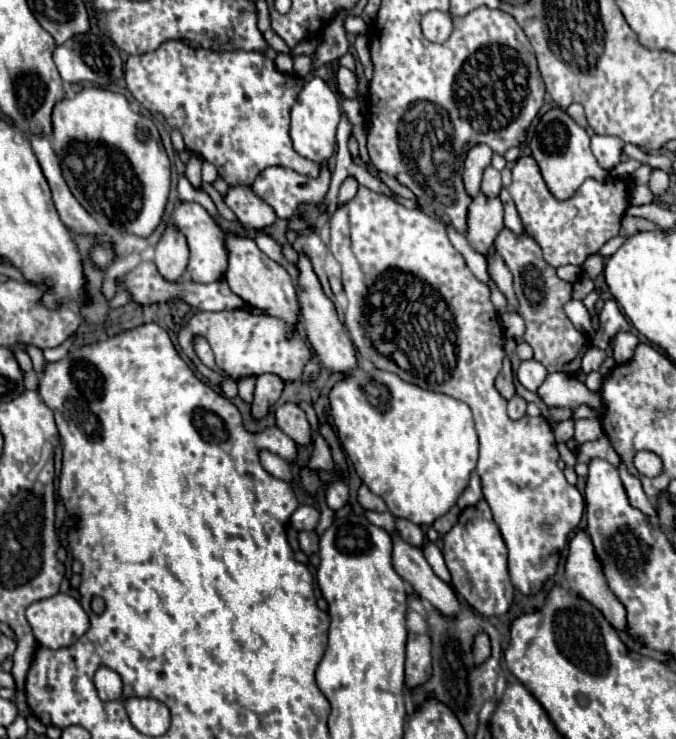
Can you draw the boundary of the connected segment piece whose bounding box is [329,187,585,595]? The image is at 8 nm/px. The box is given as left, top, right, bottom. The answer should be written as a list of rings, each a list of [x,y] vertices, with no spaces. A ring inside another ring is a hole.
[[[359,187],[357,195],[331,215],[329,249],[341,263],[343,289],[349,301],[345,327],[361,357],[369,359],[381,371],[399,375],[407,383],[427,391],[445,393],[471,407],[479,435],[477,473],[483,481],[483,497],[489,503],[493,519],[509,549],[509,575],[513,587],[523,595],[537,595],[545,581],[557,573],[559,553],[565,549],[569,535],[577,531],[585,501],[581,493],[565,481],[563,471],[557,467],[559,451],[555,447],[551,425],[543,417],[525,415],[519,421],[507,417],[507,401],[493,385],[501,371],[505,349],[503,327],[489,301],[489,287],[469,271],[463,255],[447,239],[443,223],[419,209],[405,209],[393,199],[367,187]]]

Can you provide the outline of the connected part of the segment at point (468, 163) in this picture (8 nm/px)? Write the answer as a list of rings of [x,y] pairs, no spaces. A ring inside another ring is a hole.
[[[473,147],[473,151],[469,151],[465,159],[465,171],[463,171],[463,185],[467,195],[475,197],[479,193],[481,177],[483,171],[491,165],[491,157],[493,153],[489,151],[489,147]]]

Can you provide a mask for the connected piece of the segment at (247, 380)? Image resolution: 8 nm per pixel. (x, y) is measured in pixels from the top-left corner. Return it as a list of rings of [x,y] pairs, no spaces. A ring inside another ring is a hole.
[[[245,375],[239,379],[239,397],[247,403],[253,401],[253,389],[255,389],[255,377],[253,375]]]

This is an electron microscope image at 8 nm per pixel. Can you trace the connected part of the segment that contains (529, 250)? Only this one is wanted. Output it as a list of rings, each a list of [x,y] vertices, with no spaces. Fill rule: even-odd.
[[[503,229],[497,237],[497,253],[503,257],[505,265],[509,267],[511,275],[513,275],[513,289],[515,289],[515,297],[519,301],[517,305],[517,313],[525,319],[525,335],[523,339],[535,349],[535,359],[549,371],[549,373],[555,373],[555,371],[563,371],[563,373],[569,373],[569,375],[575,375],[579,369],[581,369],[581,357],[583,353],[589,349],[589,339],[577,331],[573,327],[573,323],[569,321],[569,317],[563,313],[563,303],[567,303],[571,299],[571,289],[573,285],[571,283],[565,283],[561,279],[557,279],[555,275],[555,267],[551,267],[545,259],[543,259],[543,253],[541,253],[541,247],[529,237],[529,235],[513,235],[509,229]]]

